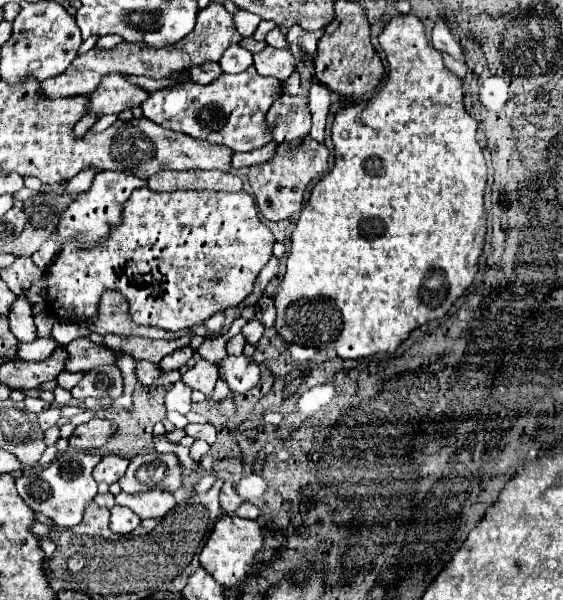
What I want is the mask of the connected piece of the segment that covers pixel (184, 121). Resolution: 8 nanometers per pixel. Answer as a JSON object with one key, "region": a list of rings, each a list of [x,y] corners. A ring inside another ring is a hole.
{"region":[[[251,65],[247,71],[237,75],[221,73],[207,85],[181,83],[155,91],[141,105],[141,109],[149,121],[165,129],[181,131],[209,143],[221,143],[231,147],[233,151],[253,151],[271,141],[271,131],[267,131],[265,115],[271,103],[275,103],[281,93],[283,91],[279,79],[263,77]]]}

